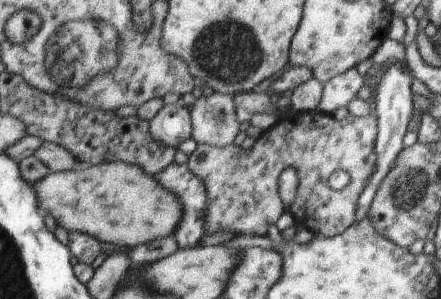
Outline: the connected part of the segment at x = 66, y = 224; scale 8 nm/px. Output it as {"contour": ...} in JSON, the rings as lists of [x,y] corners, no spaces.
{"contour":[[[115,161],[93,166],[72,168],[63,172],[51,172],[34,184],[39,195],[39,204],[44,213],[50,211],[52,219],[66,231],[80,231],[98,241],[106,241],[120,248],[134,248],[140,243],[150,243],[154,239],[172,234],[181,223],[183,207],[174,195],[159,184],[151,175],[146,175],[141,167],[126,162]]]}

